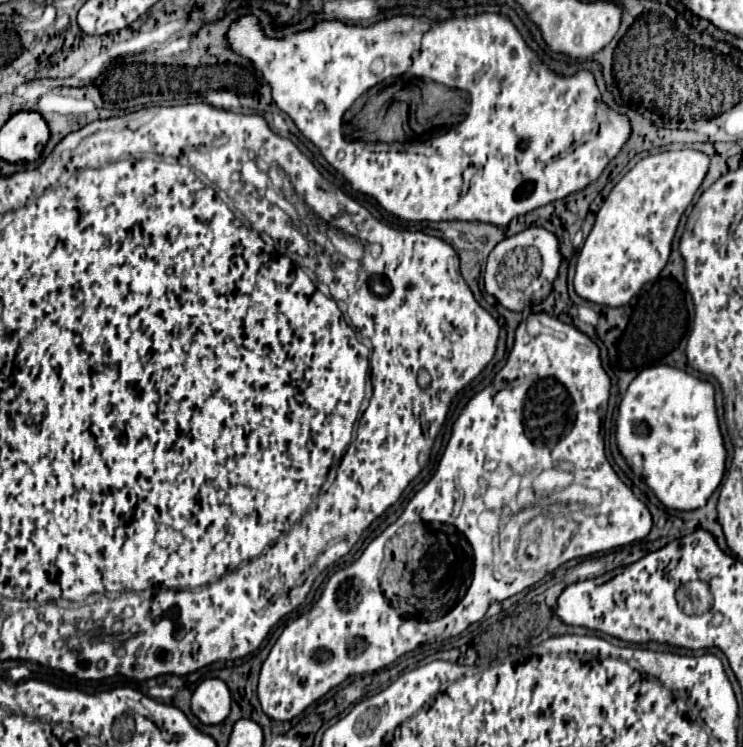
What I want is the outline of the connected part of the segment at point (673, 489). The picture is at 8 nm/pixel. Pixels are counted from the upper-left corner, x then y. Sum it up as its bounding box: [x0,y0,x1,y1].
[616,366,726,508]

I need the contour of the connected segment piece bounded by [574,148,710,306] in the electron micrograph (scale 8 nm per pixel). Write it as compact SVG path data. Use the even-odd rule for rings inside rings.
M692 148L666 150L666 152L658 152L658 154L652 154L652 156L642 158L642 160L612 188L612 192L608 194L608 198L604 200L602 208L600 208L598 214L596 214L594 228L592 228L592 232L588 234L588 238L586 238L586 242L584 242L584 248L582 248L580 256L578 256L576 276L574 276L574 290L576 290L576 294L582 296L584 300L590 300L590 302L596 302L596 304L604 304L604 306L624 306L624 304L628 304L628 302L632 300L634 294L640 292L640 288L642 288L648 280L654 280L654 278L662 272L662 268L666 266L666 262L668 262L668 256L670 256L670 250L672 250L672 238L674 238L674 232L676 232L676 228L678 228L678 222L680 222L682 214L686 212L686 208L690 206L690 202L692 202L696 190L700 188L700 184L702 184L706 172L708 172L708 164L710 164L710 158L708 158L704 152L692 150Z

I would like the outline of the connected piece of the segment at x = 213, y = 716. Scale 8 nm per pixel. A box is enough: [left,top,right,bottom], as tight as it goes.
[192,678,230,724]

